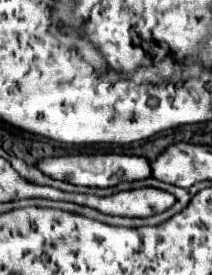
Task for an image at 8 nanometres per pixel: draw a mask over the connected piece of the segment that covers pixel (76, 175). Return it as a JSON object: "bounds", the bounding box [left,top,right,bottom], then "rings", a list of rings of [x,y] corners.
{"bounds":[37,154,151,188],"rings":[[[75,154],[75,156],[53,156],[43,158],[37,162],[37,168],[57,180],[65,180],[77,186],[91,186],[91,188],[109,188],[117,186],[119,182],[133,182],[151,176],[149,160],[141,156],[127,156],[127,154]]]}

